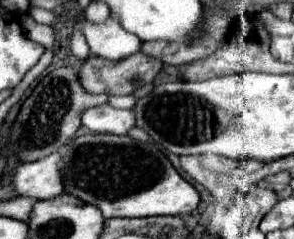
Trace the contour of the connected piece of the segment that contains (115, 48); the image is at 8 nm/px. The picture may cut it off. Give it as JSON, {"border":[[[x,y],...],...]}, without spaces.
{"border":[[[109,17],[103,25],[93,25],[85,21],[83,33],[91,47],[91,55],[119,61],[141,51],[141,41],[137,39],[137,35],[121,29],[121,25],[113,17]]]}

